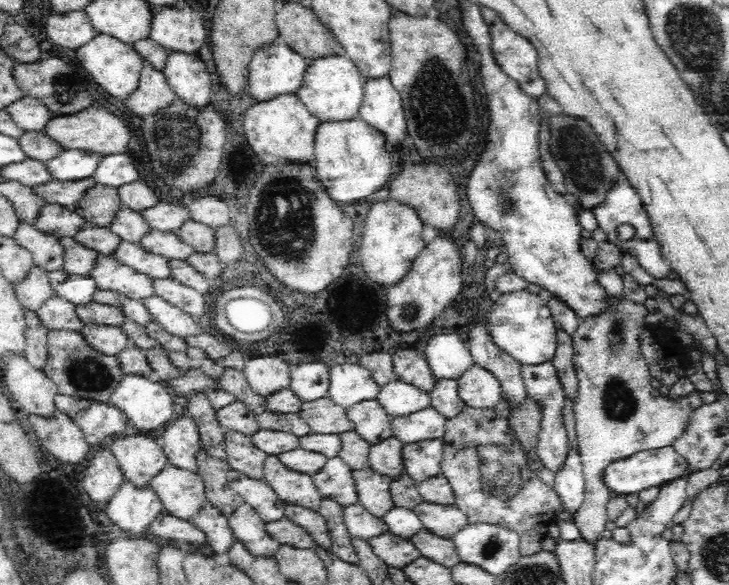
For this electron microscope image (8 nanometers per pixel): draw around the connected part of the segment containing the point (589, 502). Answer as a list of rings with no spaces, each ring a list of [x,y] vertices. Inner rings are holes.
[[[606,293],[606,308],[580,320],[572,334],[573,362],[579,381],[578,399],[573,409],[586,479],[585,500],[573,522],[580,536],[594,545],[602,538],[609,520],[607,505],[614,497],[603,480],[605,468],[642,450],[673,446],[687,430],[690,414],[705,404],[699,391],[691,391],[682,400],[652,395],[652,377],[639,339],[648,313],[644,304],[636,304],[625,297],[619,300]]]

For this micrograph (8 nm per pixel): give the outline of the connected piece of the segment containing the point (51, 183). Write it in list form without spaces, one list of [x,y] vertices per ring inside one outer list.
[[[93,177],[66,182],[50,179],[44,184],[31,187],[31,189],[32,193],[36,193],[40,198],[43,198],[46,203],[58,203],[63,208],[74,211],[78,200],[85,196],[90,187],[96,184],[97,181]]]

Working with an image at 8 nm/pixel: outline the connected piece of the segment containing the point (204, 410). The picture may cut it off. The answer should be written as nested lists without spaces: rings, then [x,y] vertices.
[[[195,393],[186,401],[188,403],[186,412],[190,414],[199,428],[201,449],[218,460],[227,460],[224,444],[225,428],[218,423],[217,411],[208,398],[202,393]]]

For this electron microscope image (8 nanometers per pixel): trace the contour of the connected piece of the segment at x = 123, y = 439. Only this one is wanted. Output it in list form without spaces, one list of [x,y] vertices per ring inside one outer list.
[[[145,435],[116,436],[112,446],[108,446],[108,448],[114,454],[125,480],[137,485],[138,488],[142,488],[143,485],[149,486],[150,480],[158,472],[162,472],[162,468],[169,465],[168,456],[163,452],[161,446]]]

